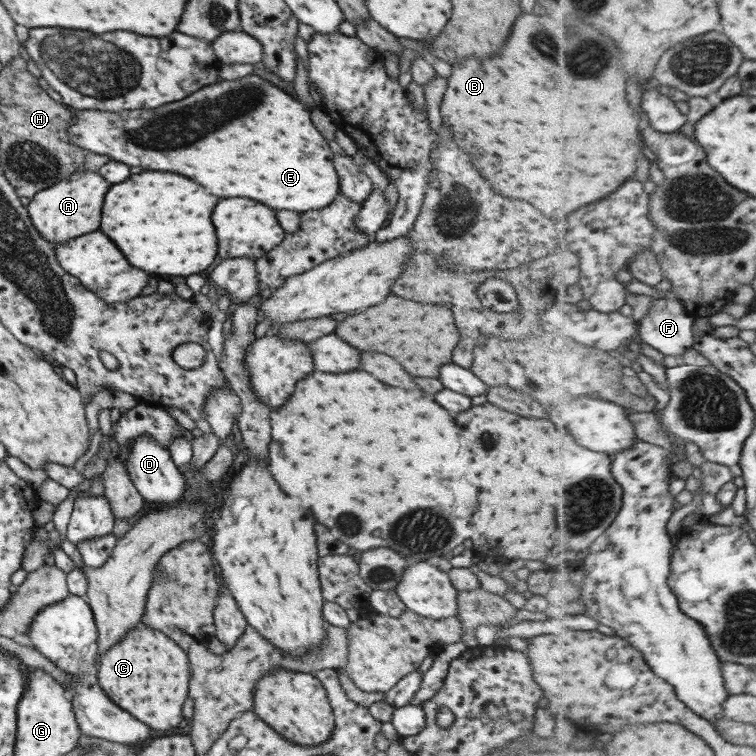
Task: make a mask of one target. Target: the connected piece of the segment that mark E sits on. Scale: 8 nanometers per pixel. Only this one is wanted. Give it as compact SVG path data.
M254 73L240 79L210 84L180 102L146 112L98 112L92 109L74 112L78 116L72 116L76 120L70 121L67 128L74 144L128 166L150 170L152 164L152 170L190 176L190 180L200 182L220 198L240 196L258 200L274 210L308 212L327 207L341 192L338 174L332 164L332 152L312 124L310 112L286 91L282 92L282 89Z

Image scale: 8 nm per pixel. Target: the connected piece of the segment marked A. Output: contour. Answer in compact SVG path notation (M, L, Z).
M77 170L50 188L37 192L27 206L36 230L51 244L64 244L100 228L100 210L110 184L97 172Z

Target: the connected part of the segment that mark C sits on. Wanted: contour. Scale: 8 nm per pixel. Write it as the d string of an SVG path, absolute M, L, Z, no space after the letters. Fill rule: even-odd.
M142 623L128 631L118 644L101 654L97 677L102 690L112 702L115 702L140 722L147 724L151 729L172 730L172 728L180 726L183 719L182 706L184 706L186 698L189 697L191 670L186 651L163 632Z

